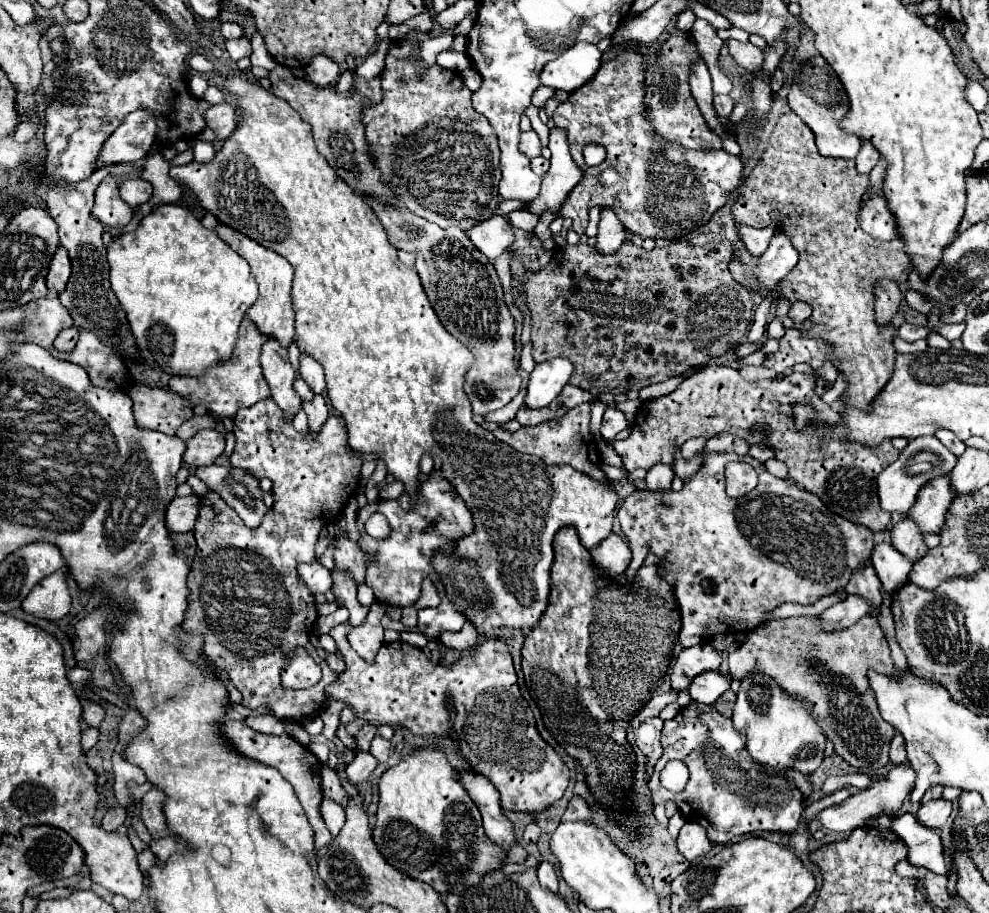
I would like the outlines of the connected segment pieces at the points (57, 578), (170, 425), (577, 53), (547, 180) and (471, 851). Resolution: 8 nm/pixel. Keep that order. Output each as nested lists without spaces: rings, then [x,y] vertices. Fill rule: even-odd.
[[[54,571],[28,593],[22,609],[42,619],[62,619],[70,611],[70,589],[66,571]]]
[[[132,385],[128,395],[134,401],[134,417],[142,431],[160,431],[172,437],[192,417],[192,405],[170,389]]]
[[[578,41],[578,45],[566,49],[558,59],[550,61],[540,73],[540,85],[552,89],[564,89],[572,93],[582,87],[602,63],[602,53],[596,45]]]
[[[554,127],[550,131],[548,147],[552,151],[550,169],[542,175],[542,189],[538,197],[528,203],[528,211],[538,217],[544,213],[556,215],[556,211],[562,209],[566,197],[582,181],[584,175],[570,155],[568,133],[564,129]]]
[[[422,749],[410,753],[404,761],[390,767],[380,779],[380,803],[372,839],[384,859],[400,873],[430,883],[440,895],[462,895],[466,889],[478,885],[490,869],[500,869],[504,853],[496,847],[482,829],[482,815],[462,783],[452,779],[452,767],[440,749]]]

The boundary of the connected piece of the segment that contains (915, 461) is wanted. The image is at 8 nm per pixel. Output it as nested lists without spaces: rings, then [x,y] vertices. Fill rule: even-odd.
[[[916,437],[912,439],[906,449],[900,453],[900,457],[888,465],[880,475],[878,475],[878,497],[880,497],[880,507],[888,513],[902,513],[906,515],[910,507],[914,505],[914,499],[920,491],[922,485],[926,485],[930,479],[948,473],[954,469],[956,457],[936,439],[936,437]]]

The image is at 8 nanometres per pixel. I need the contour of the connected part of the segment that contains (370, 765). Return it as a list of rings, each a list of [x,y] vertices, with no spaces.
[[[358,753],[354,761],[346,767],[346,777],[352,785],[360,785],[368,779],[368,775],[376,769],[376,759],[370,753]]]

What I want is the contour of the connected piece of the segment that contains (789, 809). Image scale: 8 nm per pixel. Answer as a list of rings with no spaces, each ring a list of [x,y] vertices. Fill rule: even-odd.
[[[690,701],[674,719],[664,721],[664,755],[650,775],[654,803],[674,801],[688,821],[706,827],[710,841],[728,843],[752,831],[794,831],[802,813],[802,793],[784,775],[762,777],[746,753],[746,737],[734,729],[732,719],[722,717],[714,705]],[[672,759],[680,759],[690,769],[690,781],[682,793],[670,793],[660,785],[660,771]]]

